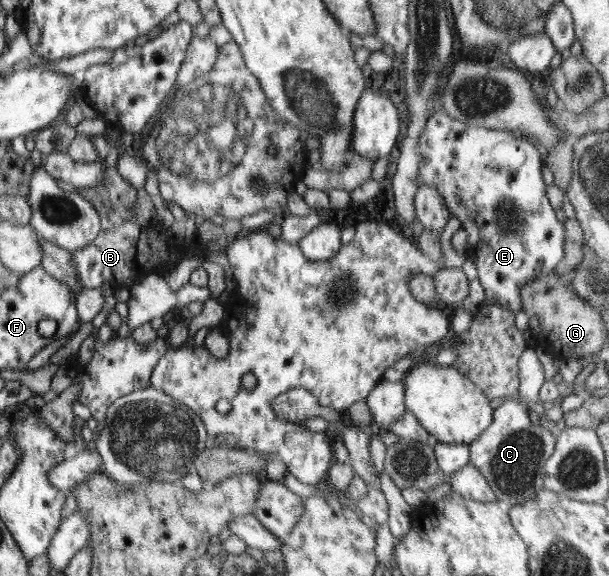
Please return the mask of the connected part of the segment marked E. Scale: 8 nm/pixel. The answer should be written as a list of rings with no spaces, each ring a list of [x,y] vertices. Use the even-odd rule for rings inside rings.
[[[441,110],[427,120],[425,130],[419,137],[419,154],[422,160],[417,175],[418,188],[421,185],[435,187],[445,199],[450,213],[461,222],[461,228],[468,232],[465,255],[475,261],[477,277],[485,296],[501,308],[519,312],[522,310],[522,286],[541,274],[554,271],[565,254],[564,223],[557,218],[547,198],[541,173],[544,164],[537,147],[528,136],[519,139],[511,131],[468,126]]]

